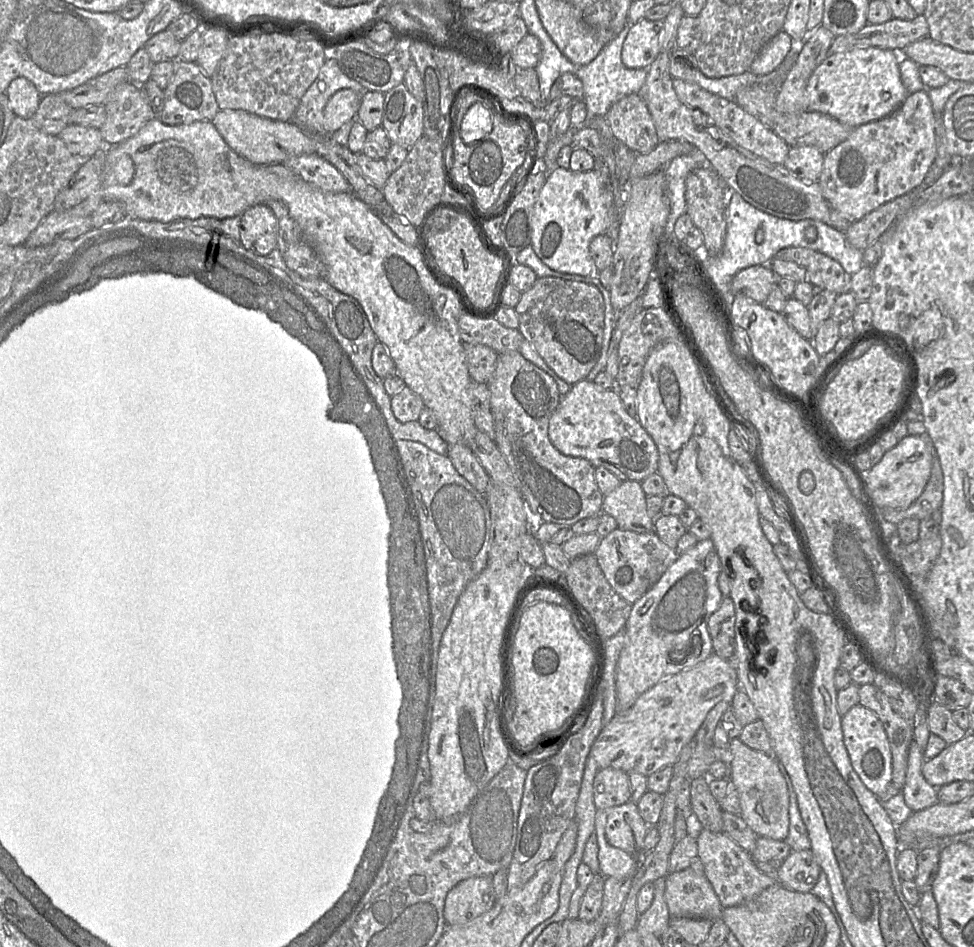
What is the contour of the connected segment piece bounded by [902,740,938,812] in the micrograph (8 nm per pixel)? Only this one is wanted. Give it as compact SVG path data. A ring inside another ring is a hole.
M913 740L908 752L908 767L902 787L906 805L913 811L920 811L938 802L938 788L930 785L922 774L923 750Z

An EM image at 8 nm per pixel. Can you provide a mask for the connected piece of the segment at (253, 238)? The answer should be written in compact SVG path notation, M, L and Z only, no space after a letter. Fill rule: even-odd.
M257 204L241 215L240 235L245 248L266 256L278 245L278 221L266 204Z

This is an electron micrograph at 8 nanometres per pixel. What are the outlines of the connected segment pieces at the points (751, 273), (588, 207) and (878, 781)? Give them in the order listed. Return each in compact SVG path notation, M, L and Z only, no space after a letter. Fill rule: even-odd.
M756 265L739 271L732 279L731 290L757 303L763 304L774 287L778 276L769 265Z
M595 159L594 168L587 172L573 172L558 167L548 173L535 202L530 245L539 259L550 269L588 276L596 270L589 245L594 237L606 234L613 214L611 174L602 159Z
M860 703L841 718L843 740L853 769L875 795L882 794L892 780L892 755L884 726L877 715Z

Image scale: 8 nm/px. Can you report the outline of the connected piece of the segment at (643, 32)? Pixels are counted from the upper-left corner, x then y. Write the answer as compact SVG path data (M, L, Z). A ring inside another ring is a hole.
M642 18L629 24L630 28L621 51L622 63L629 69L646 68L661 53L664 22Z

